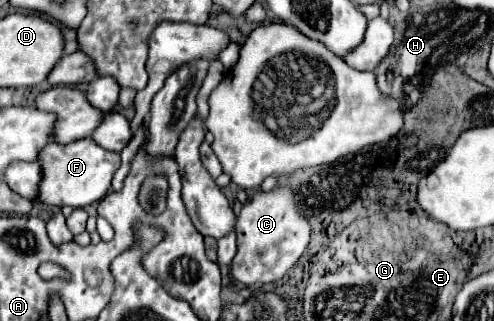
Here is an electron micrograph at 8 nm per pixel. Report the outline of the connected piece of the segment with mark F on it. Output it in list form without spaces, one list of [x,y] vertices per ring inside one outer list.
[[[80,139],[66,145],[44,145],[44,149],[40,149],[40,165],[44,169],[44,181],[40,183],[40,193],[36,197],[38,203],[58,207],[86,207],[100,201],[108,193],[112,175],[120,167],[120,155],[102,149],[90,139]]]

